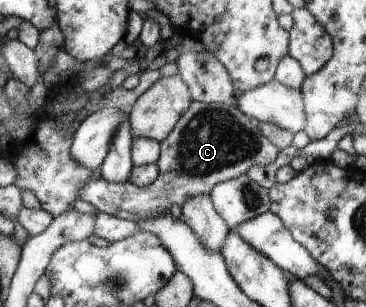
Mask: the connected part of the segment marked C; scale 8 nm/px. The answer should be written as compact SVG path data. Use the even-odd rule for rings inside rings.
M229 100L228 102L212 102L209 106L194 103L182 113L172 132L160 143L161 153L155 162L159 168L159 175L151 185L137 187L130 185L128 181L111 183L100 177L92 179L90 183L83 184L82 195L79 196L79 199L92 204L101 213L136 223L138 219L170 213L170 207L173 204L182 206L190 197L209 193L221 182L246 175L246 171L251 166L270 164L280 152L279 148L276 148L276 145L272 144L258 127L252 125L252 118L240 112L240 109L232 107L230 103Z

